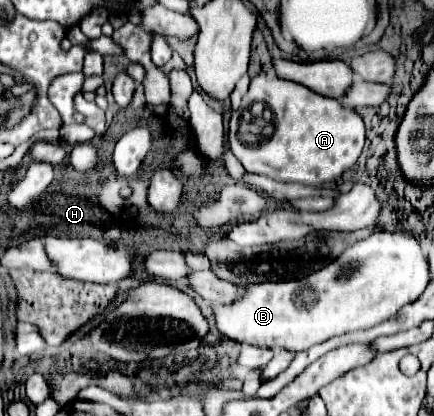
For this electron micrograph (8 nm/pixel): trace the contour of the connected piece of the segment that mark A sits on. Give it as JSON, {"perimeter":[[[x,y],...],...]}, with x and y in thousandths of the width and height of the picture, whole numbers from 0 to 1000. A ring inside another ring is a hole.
{"perimeter":[[[611,171],[578,190],[565,257],[532,272],[523,320],[532,368],[555,397],[588,421],[611,421],[652,440],[698,440],[740,450],[776,435],[790,411],[818,397],[841,344],[841,296],[813,267],[790,257],[776,238],[744,233],[680,195],[624,185]],[[611,248],[624,267],[620,320],[578,320],[578,252]],[[574,276],[574,281],[565,281]],[[555,286],[574,286],[569,296]]]}

